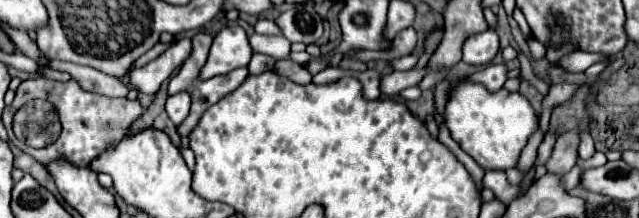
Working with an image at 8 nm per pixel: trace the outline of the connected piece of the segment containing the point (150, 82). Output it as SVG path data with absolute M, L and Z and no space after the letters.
M175 39L167 51L163 51L157 59L147 63L141 69L131 71L131 85L141 93L157 93L161 83L179 69L187 55L191 55L191 41L189 39Z

